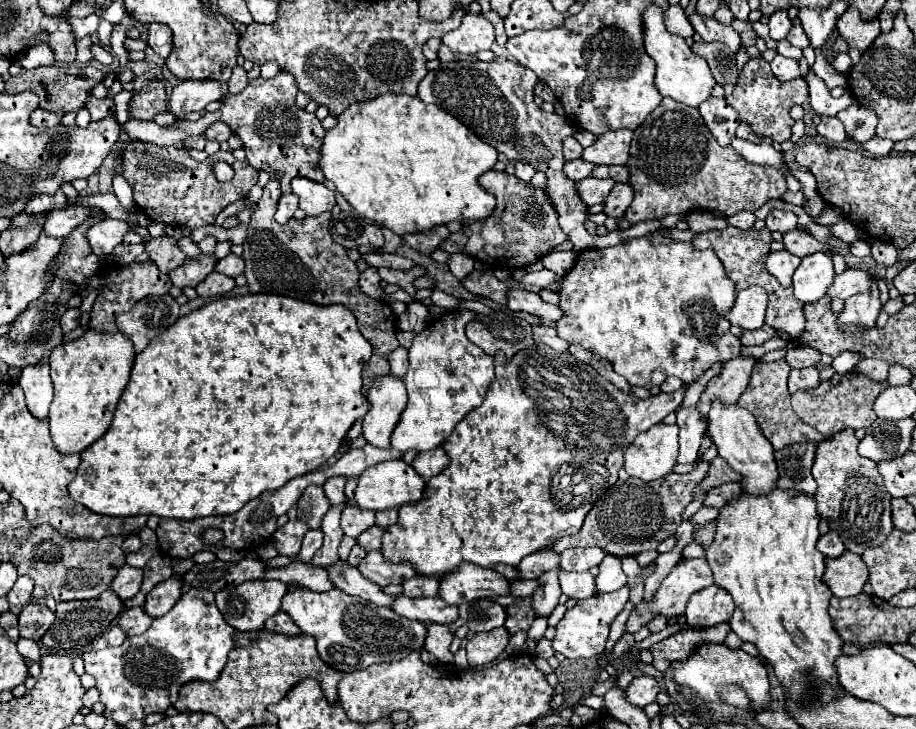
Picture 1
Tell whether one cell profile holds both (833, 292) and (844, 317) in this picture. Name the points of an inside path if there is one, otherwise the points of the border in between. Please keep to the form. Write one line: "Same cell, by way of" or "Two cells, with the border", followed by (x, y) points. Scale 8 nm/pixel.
Two cells, with the border (845, 301), (852, 295), (869, 291), (874, 277)

